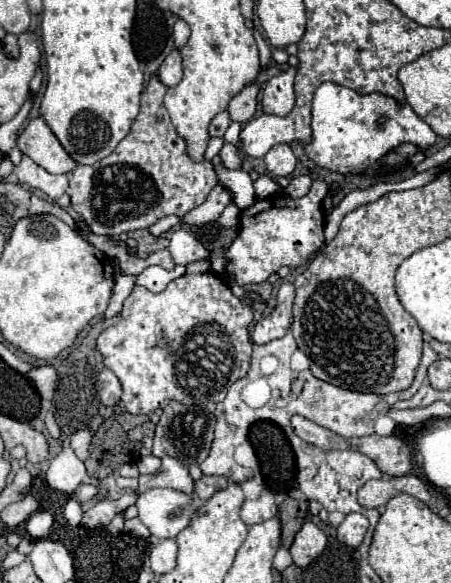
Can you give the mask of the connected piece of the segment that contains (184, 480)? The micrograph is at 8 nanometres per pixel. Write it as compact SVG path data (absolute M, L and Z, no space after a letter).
M164 457L162 467L154 475L140 475L138 493L144 493L154 487L170 487L178 489L186 495L194 493L194 479L188 475L188 469L174 457Z

